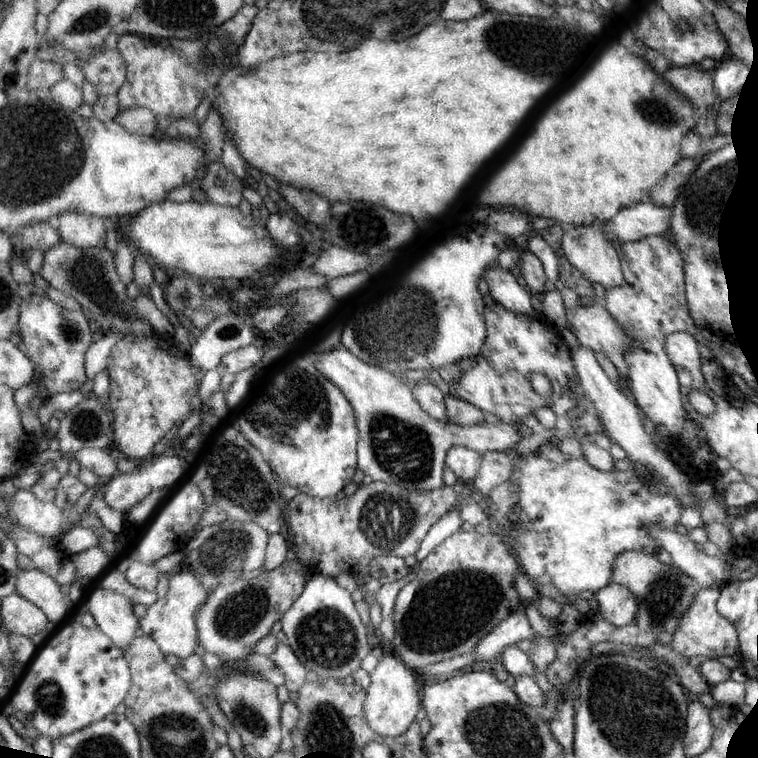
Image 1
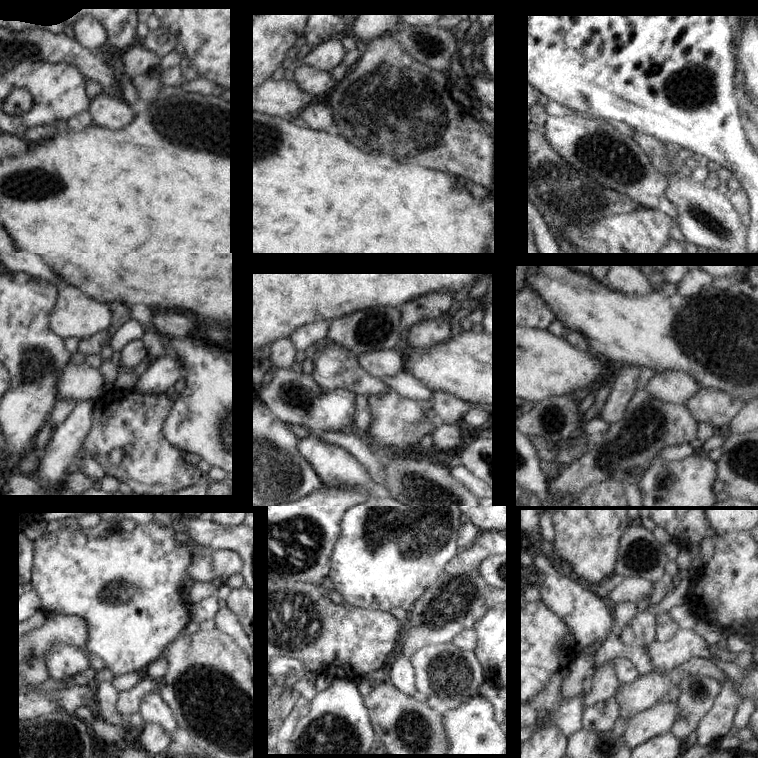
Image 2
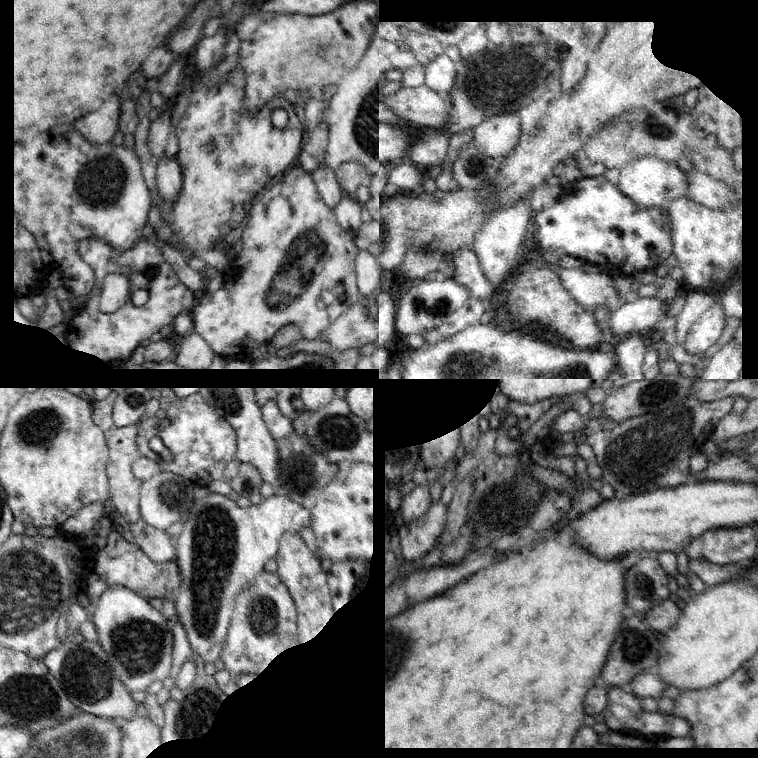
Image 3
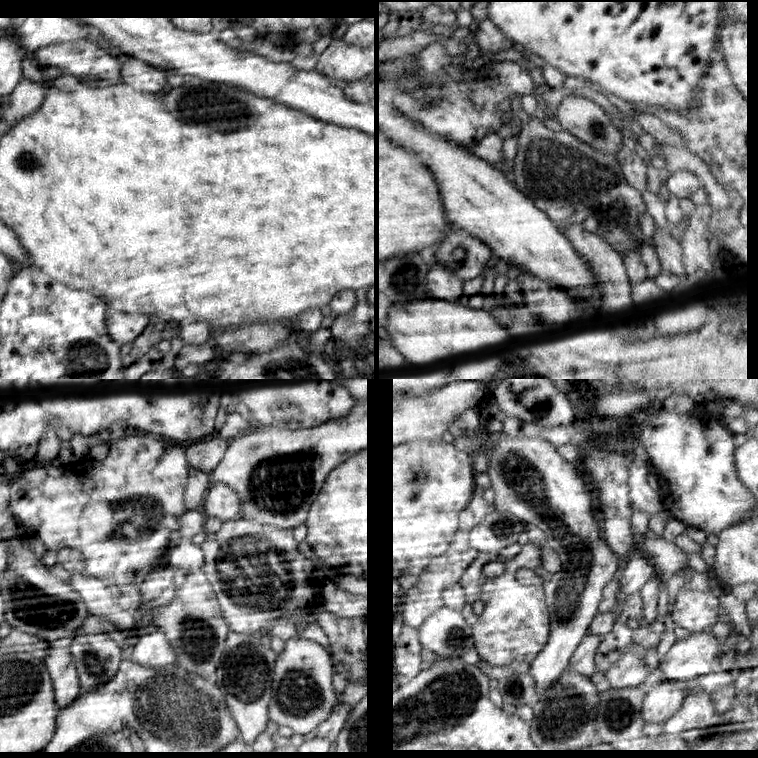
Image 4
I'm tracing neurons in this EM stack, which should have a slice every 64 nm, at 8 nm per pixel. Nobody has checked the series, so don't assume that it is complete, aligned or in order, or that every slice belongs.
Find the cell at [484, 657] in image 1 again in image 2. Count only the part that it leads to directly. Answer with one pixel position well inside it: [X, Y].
[154, 710]

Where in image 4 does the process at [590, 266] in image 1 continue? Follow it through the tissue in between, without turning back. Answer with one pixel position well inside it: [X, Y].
[123, 329]

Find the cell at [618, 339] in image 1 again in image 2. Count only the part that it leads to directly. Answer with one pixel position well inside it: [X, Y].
[84, 382]

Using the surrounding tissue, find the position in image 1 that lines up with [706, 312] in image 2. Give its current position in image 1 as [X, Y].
[52, 128]

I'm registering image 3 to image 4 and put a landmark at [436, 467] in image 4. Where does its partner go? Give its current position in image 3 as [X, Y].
[47, 410]

